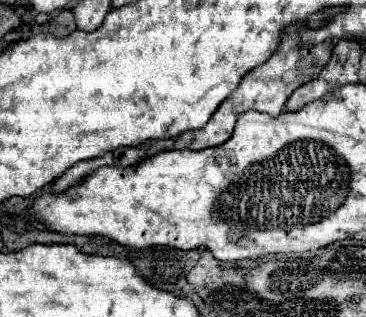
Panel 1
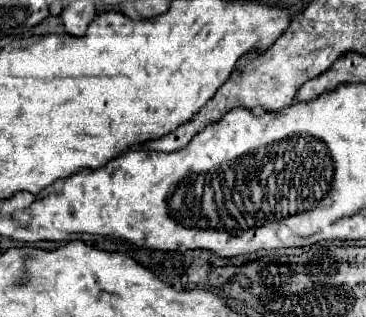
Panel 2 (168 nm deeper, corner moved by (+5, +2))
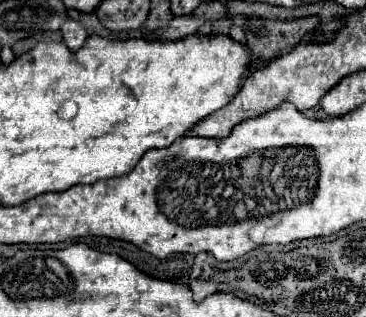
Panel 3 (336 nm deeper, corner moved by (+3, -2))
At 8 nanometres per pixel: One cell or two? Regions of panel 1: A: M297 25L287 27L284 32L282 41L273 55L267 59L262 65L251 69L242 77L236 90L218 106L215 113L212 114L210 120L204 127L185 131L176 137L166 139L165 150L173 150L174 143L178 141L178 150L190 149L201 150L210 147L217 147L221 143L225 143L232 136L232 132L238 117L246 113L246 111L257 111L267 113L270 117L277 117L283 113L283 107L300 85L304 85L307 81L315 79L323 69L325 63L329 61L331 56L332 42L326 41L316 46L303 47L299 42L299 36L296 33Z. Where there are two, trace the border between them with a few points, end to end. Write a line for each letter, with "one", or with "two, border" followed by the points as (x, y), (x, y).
A: one

